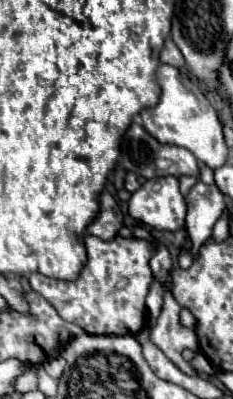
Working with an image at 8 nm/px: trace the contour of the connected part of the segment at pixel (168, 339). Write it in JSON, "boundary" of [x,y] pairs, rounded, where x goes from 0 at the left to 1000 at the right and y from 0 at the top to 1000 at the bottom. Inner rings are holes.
{"boundary":[[[708,729],[708,759],[691,774],[691,789],[674,799],[674,815],[648,825],[639,850],[751,910],[785,935],[828,935],[837,925],[777,895],[777,880],[811,865],[845,865],[845,840],[828,825],[803,825],[768,805],[777,764],[742,749],[734,729]]]}

